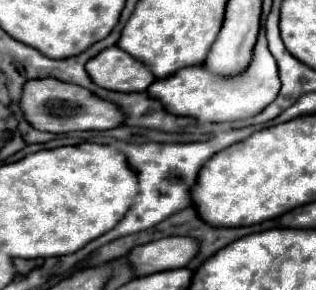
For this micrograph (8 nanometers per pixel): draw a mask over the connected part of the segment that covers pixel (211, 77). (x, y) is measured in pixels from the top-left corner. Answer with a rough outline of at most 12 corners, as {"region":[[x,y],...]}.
{"region":[[263,19],[235,79],[183,67],[147,91],[173,115],[237,121],[279,93]]}

